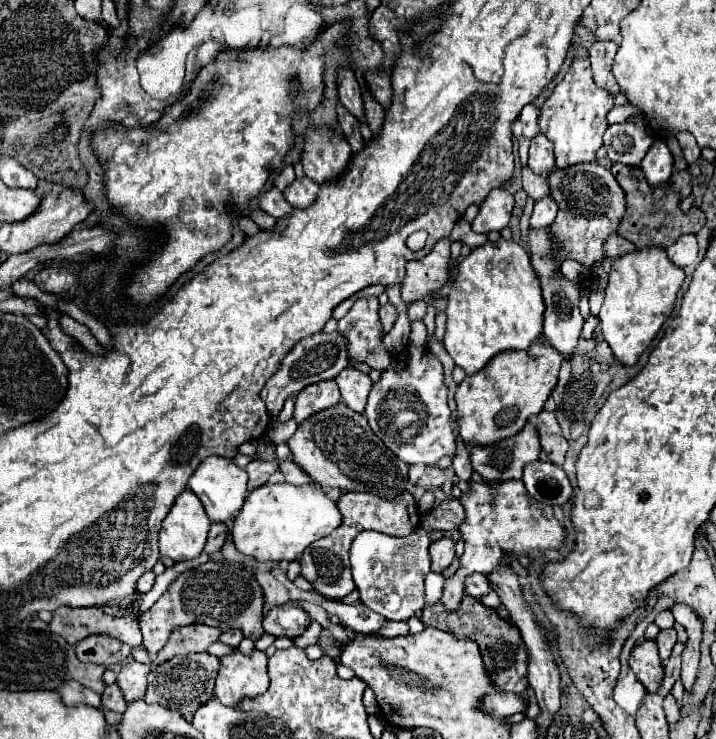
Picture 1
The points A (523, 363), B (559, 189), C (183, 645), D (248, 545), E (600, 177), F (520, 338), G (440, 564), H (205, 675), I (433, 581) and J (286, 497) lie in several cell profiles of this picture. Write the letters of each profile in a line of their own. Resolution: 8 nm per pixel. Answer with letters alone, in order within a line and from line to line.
A
B E
C
D J
F
G
H
I

